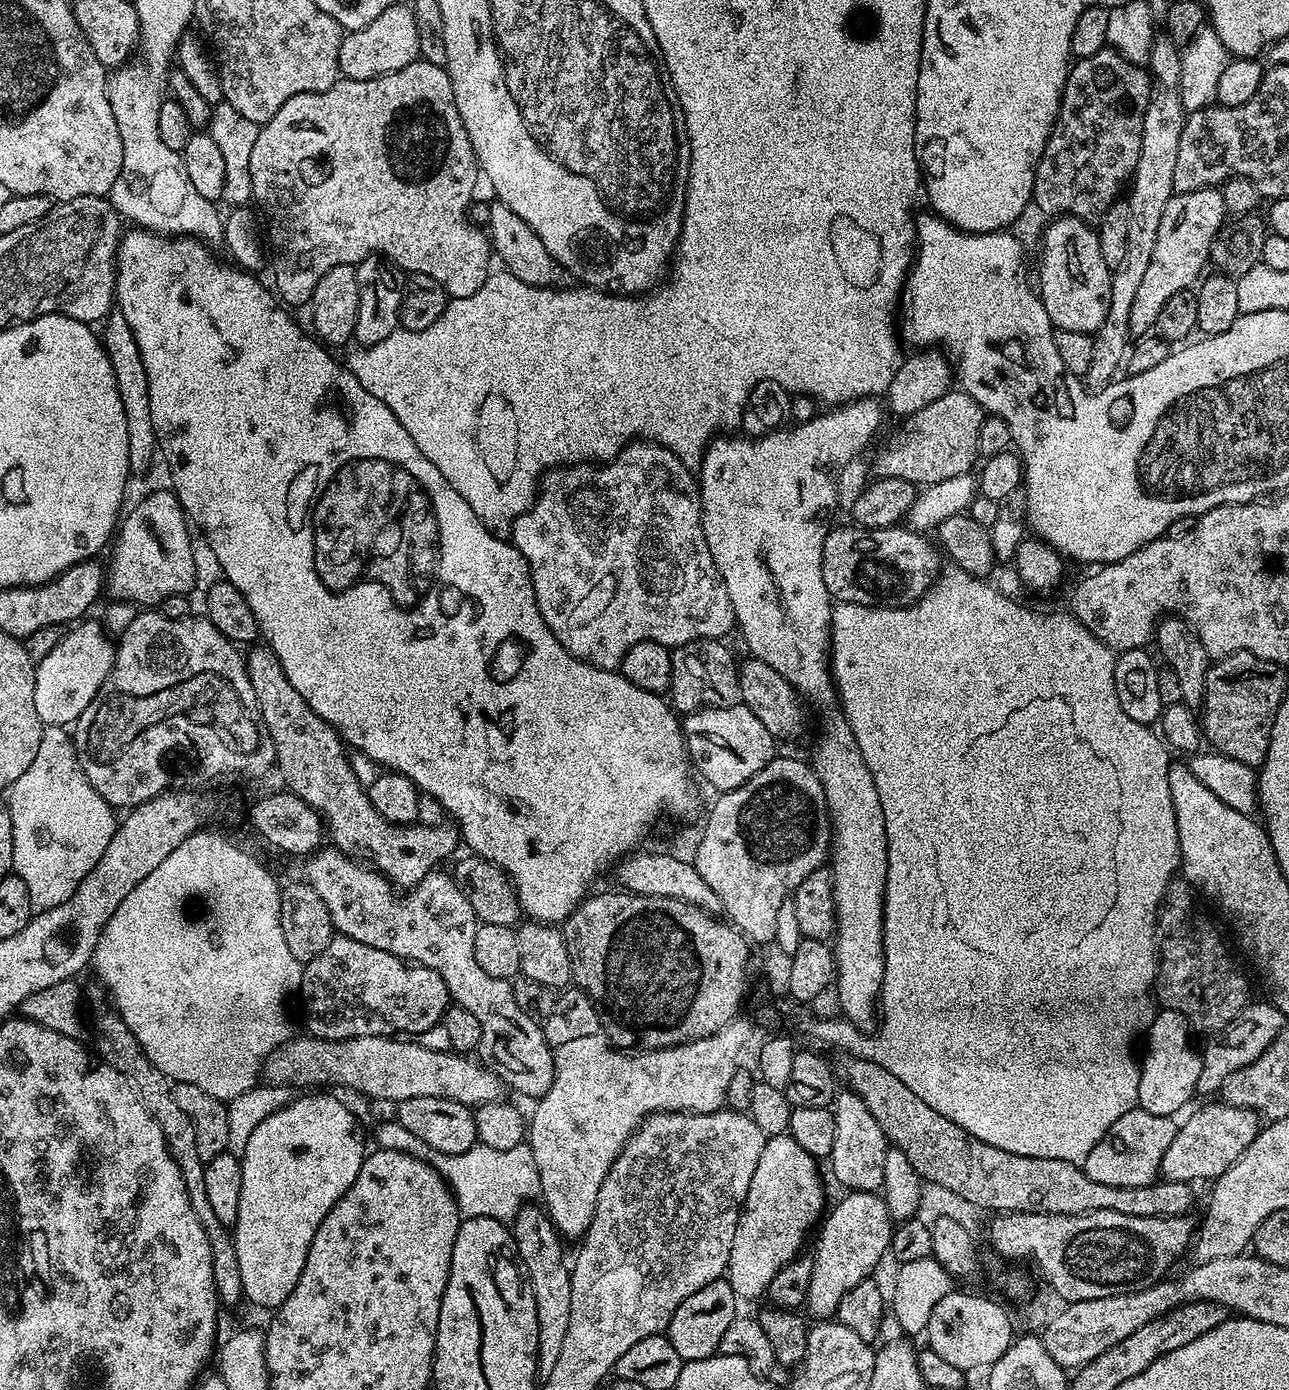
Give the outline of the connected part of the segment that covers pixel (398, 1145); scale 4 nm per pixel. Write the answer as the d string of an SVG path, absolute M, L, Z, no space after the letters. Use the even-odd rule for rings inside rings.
M396 1119L379 1121L374 1132L379 1148L398 1150L410 1153L420 1160L425 1160L449 1184L456 1199L457 1209L463 1217L490 1217L501 1222L508 1222L515 1217L521 1208L529 1203L528 1200L539 1197L540 1175L538 1166L534 1163L533 1150L525 1142L510 1150L496 1150L494 1147L477 1143L470 1150L458 1155L446 1155L434 1151L426 1142L414 1138L410 1130Z

